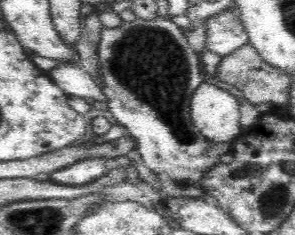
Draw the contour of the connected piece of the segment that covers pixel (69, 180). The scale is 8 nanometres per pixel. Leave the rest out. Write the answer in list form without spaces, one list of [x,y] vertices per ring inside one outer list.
[[[89,156],[80,162],[50,173],[49,180],[65,186],[84,186],[107,173],[107,161],[103,156]]]

